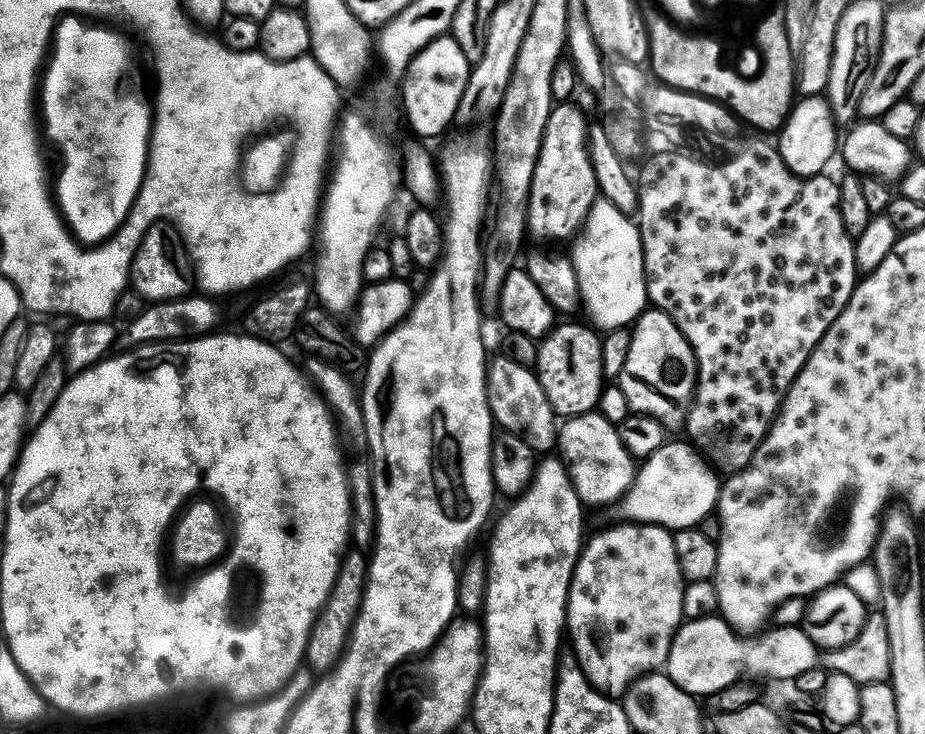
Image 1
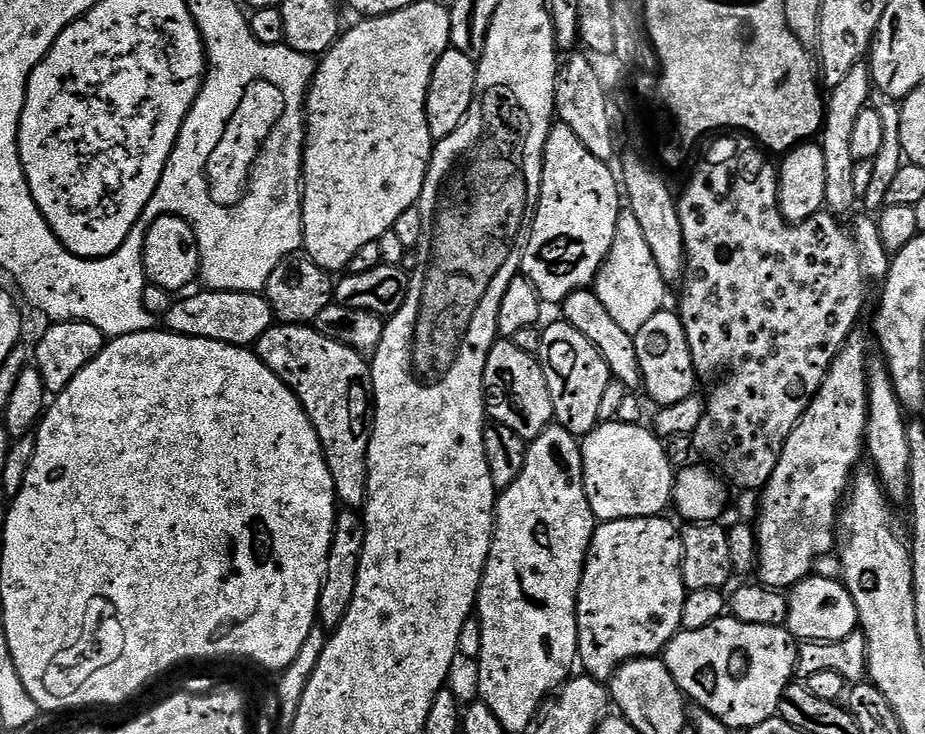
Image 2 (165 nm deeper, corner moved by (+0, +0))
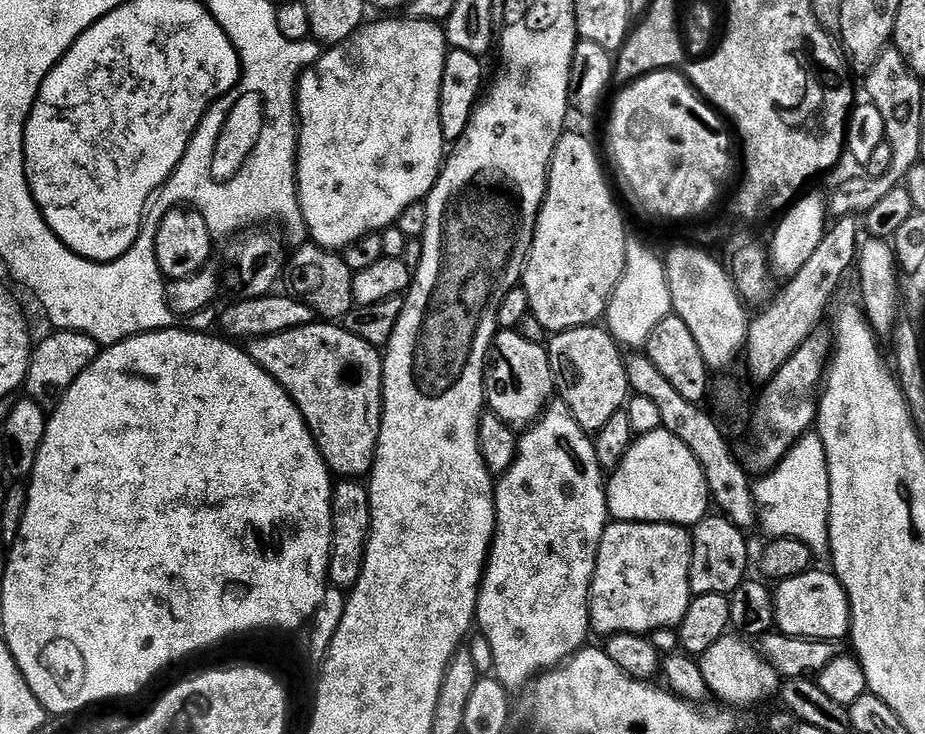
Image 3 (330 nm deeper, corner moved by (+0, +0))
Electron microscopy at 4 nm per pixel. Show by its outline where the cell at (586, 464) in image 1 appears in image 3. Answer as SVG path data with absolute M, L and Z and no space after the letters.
M661 430L636 436L624 453L620 472L607 485L608 510L617 521L694 526L709 515L707 474L686 442Z

